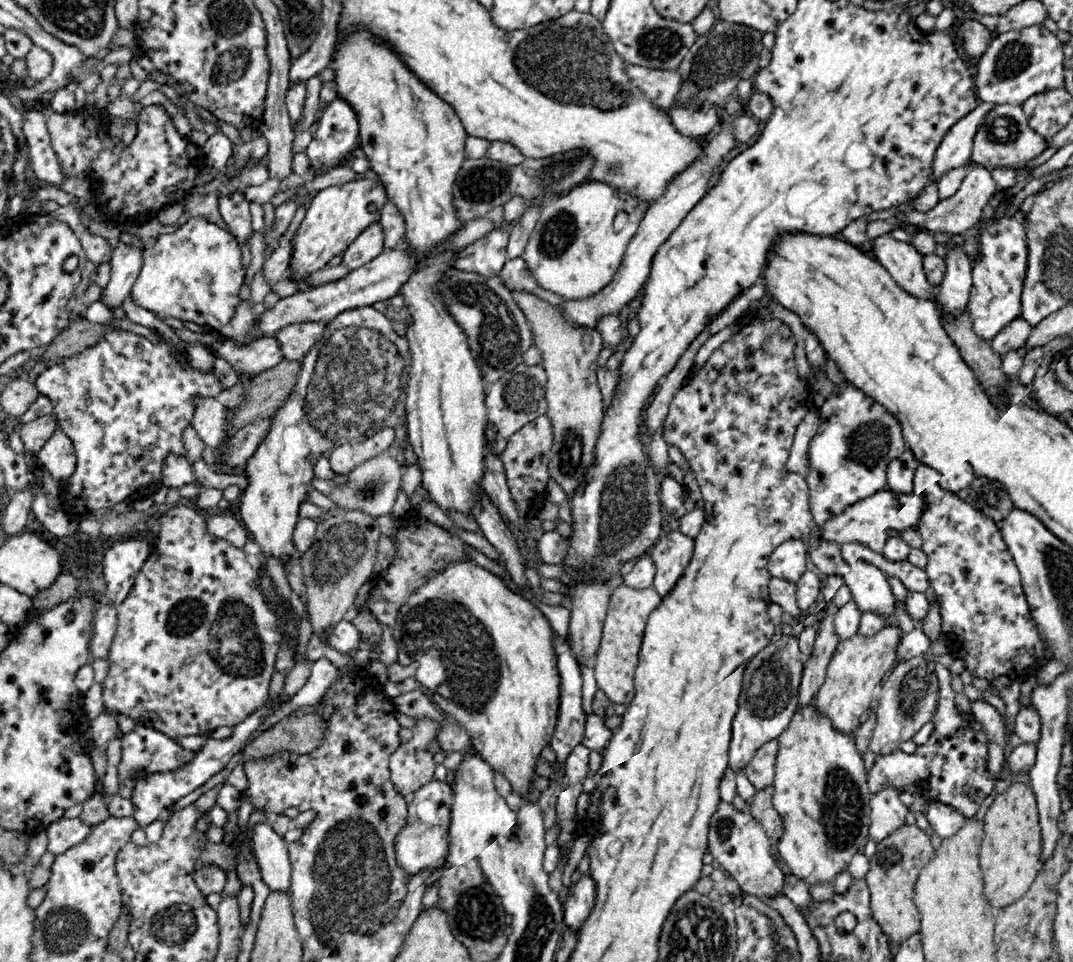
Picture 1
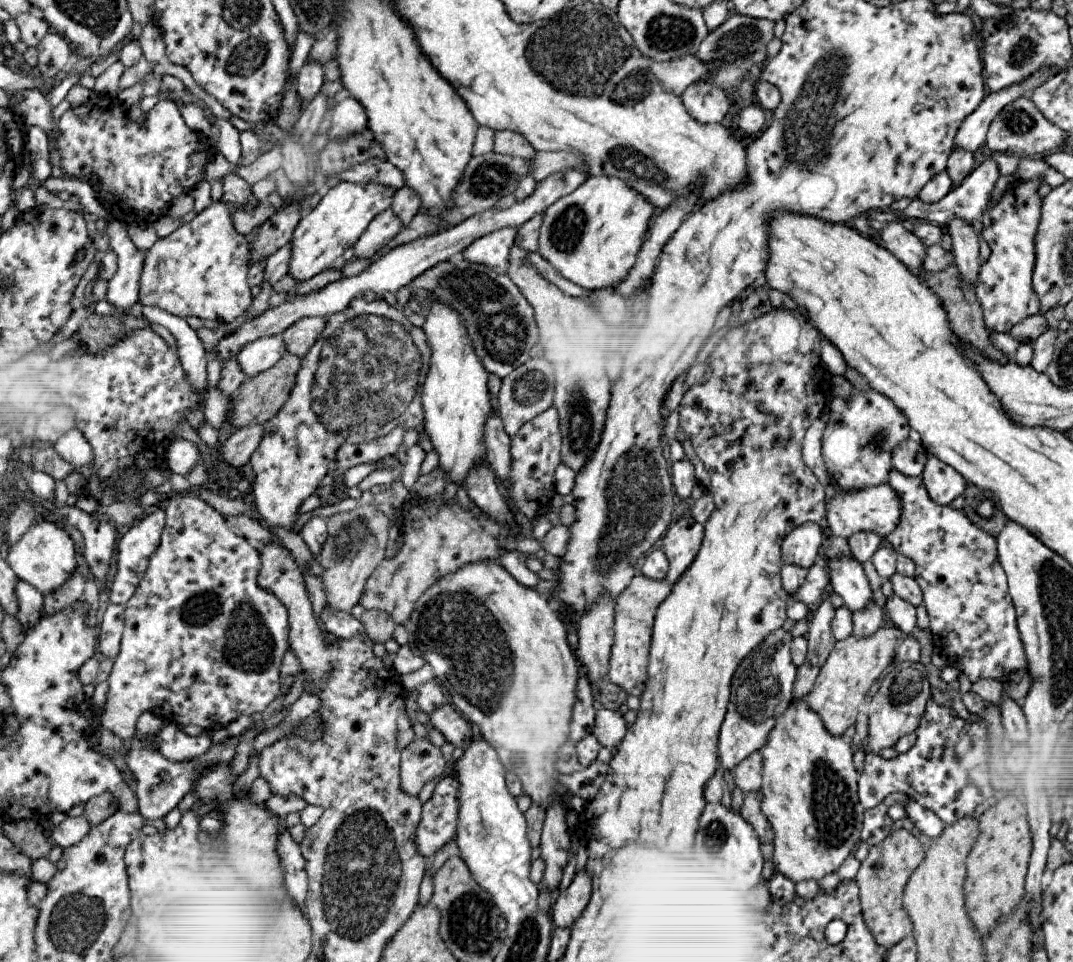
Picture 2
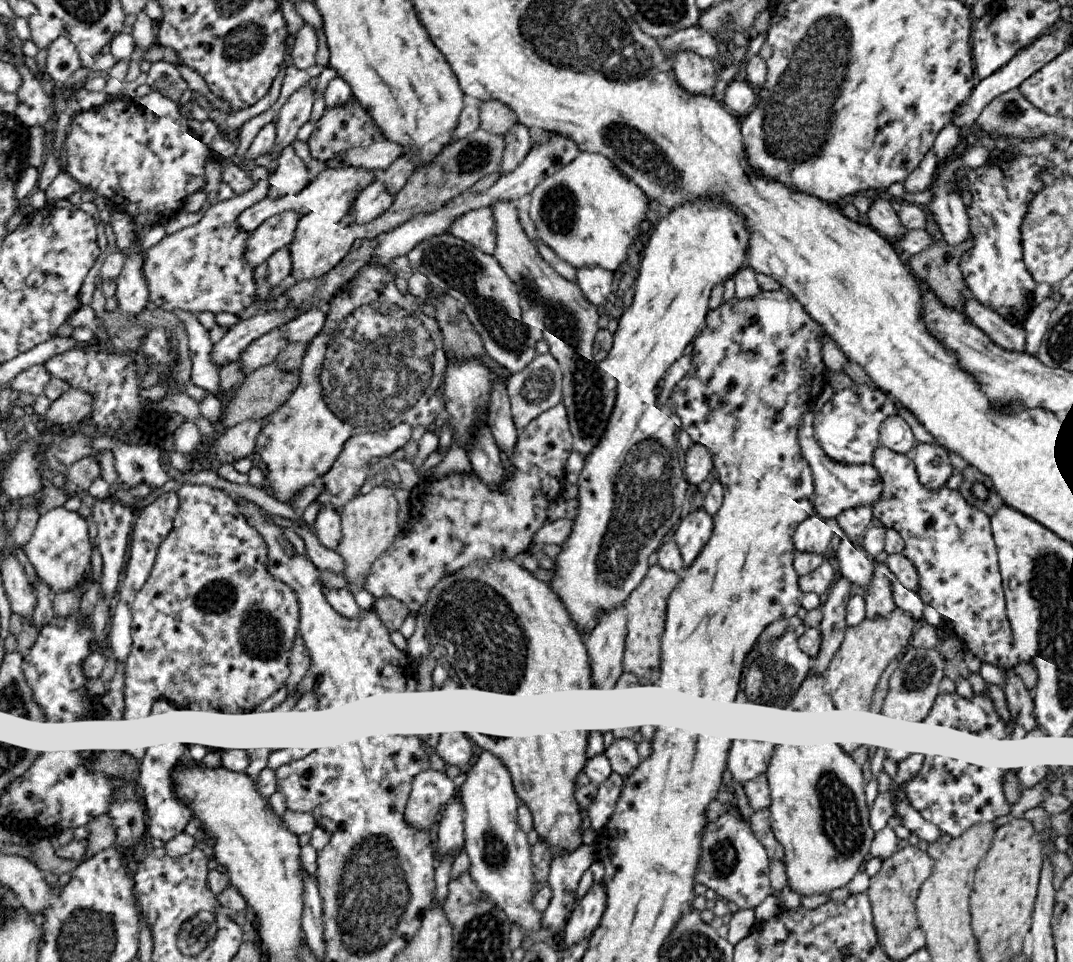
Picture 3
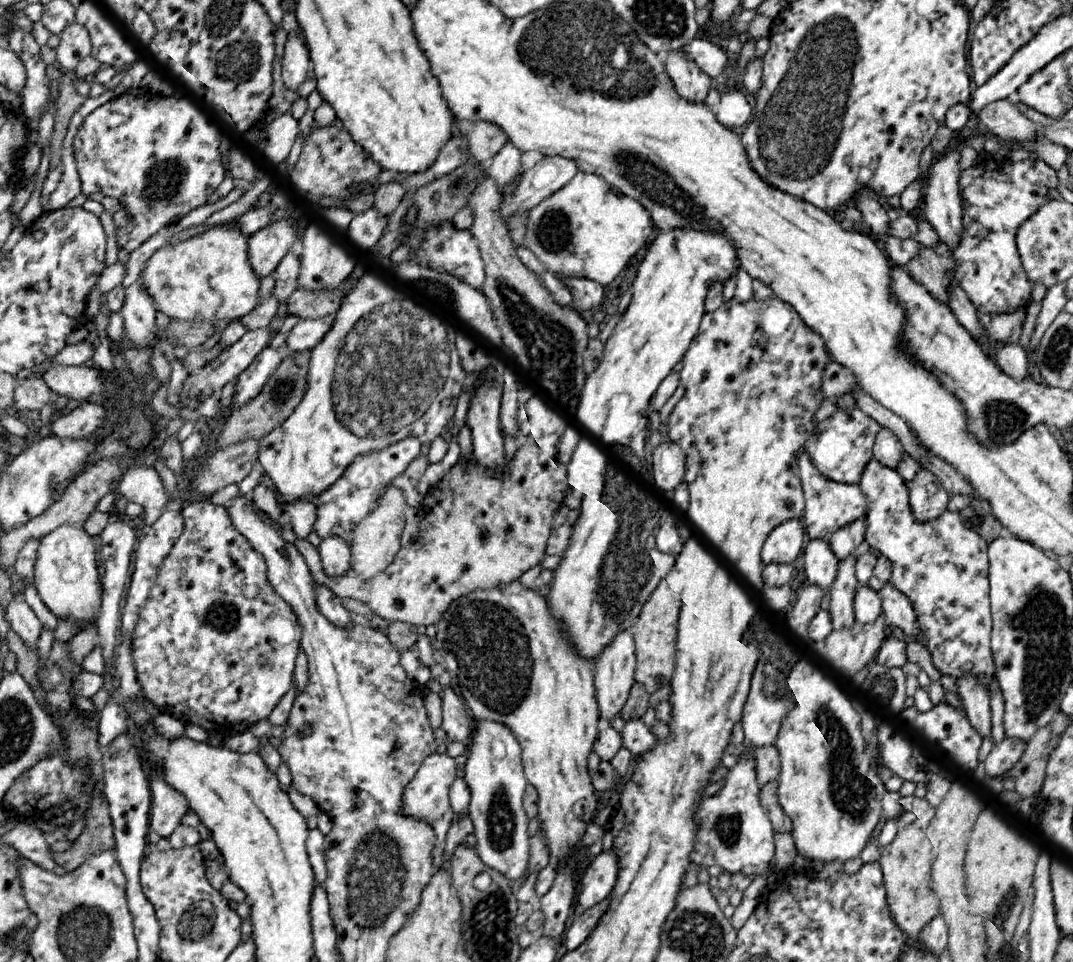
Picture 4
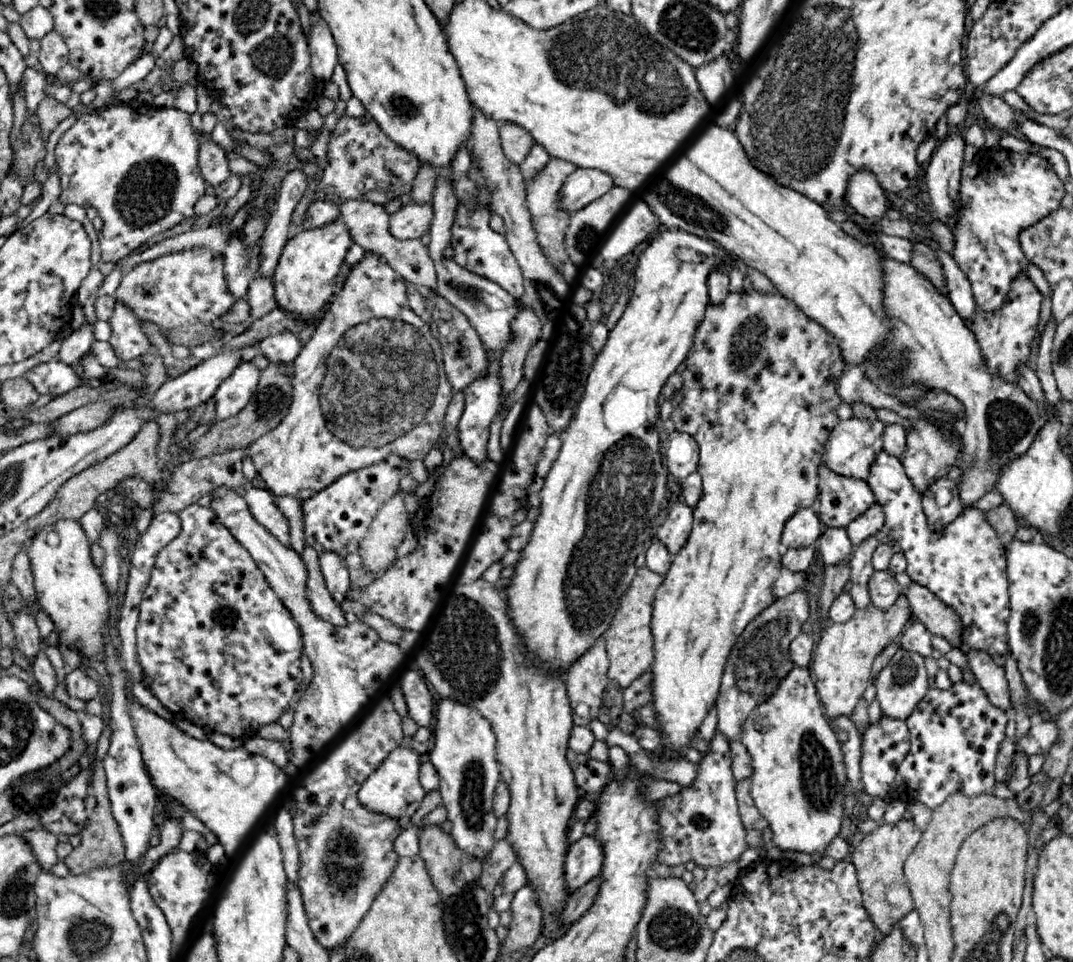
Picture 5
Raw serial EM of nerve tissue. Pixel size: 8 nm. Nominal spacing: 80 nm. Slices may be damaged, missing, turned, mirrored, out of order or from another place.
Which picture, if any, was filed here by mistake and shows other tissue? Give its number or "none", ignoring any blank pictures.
none

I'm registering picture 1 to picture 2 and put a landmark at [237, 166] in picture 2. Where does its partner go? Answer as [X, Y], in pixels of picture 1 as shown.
[227, 174]

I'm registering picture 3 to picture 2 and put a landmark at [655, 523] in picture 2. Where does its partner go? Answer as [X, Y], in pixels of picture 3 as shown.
[666, 517]

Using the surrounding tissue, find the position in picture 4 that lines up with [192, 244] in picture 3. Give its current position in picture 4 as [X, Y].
[203, 245]

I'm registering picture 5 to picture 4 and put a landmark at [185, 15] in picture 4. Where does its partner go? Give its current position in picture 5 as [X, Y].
[213, 12]

